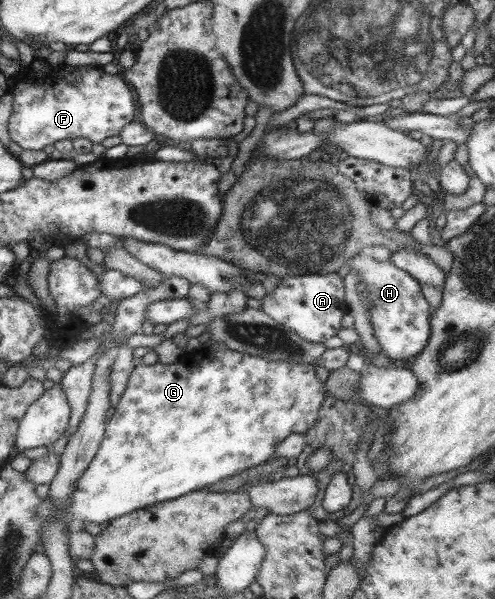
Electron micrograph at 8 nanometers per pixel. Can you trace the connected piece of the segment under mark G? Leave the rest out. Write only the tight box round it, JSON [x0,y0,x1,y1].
[57,345,326,531]

